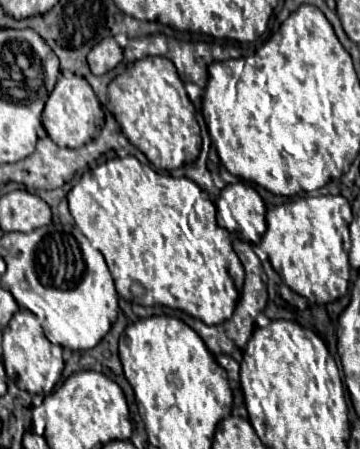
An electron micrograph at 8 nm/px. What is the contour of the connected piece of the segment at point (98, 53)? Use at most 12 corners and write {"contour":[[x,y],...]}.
{"contour":[[108,37],[92,47],[88,65],[104,75],[122,61],[122,49]]}

